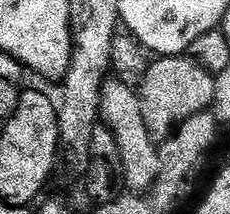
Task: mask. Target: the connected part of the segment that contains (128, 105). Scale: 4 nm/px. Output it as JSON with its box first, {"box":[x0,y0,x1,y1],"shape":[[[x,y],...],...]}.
{"box":[101,80,162,192],"shape":[[[122,80],[107,81],[102,87],[101,117],[105,125],[115,134],[116,144],[121,154],[121,177],[125,180],[126,190],[130,192],[145,192],[154,185],[162,167],[162,157],[158,155],[156,140],[148,132],[144,124],[144,112],[140,112],[140,94],[137,89],[125,86]]]}

